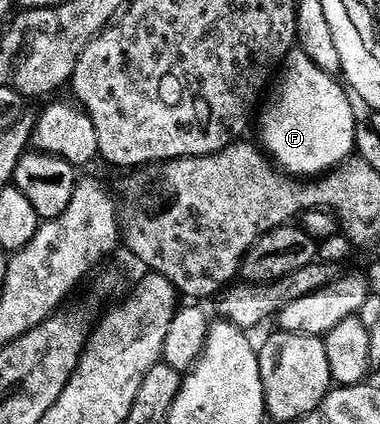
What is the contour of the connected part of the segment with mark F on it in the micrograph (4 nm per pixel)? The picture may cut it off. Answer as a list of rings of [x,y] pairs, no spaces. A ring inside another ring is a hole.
[[[292,48],[282,62],[281,73],[282,69],[283,78],[263,113],[262,148],[284,174],[292,173],[287,174],[292,178],[318,178],[356,152],[357,120],[352,98],[348,90],[332,74],[321,71],[303,49]]]

